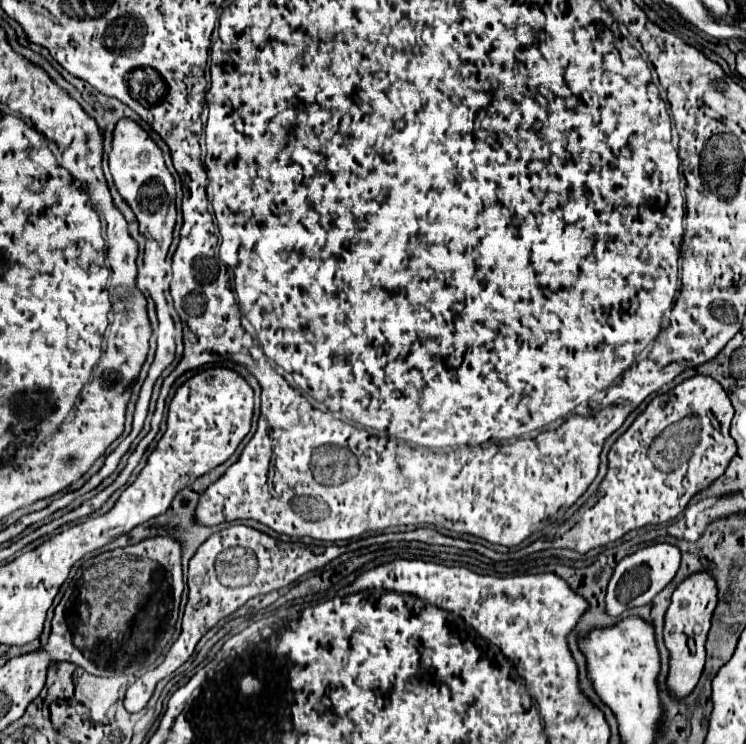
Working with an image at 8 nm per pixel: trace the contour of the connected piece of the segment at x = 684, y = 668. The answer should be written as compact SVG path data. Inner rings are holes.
M707 572L687 577L673 592L673 602L665 614L665 646L671 652L671 668L667 686L677 700L685 698L699 682L705 664L705 640L711 626L711 616L717 606L717 582Z

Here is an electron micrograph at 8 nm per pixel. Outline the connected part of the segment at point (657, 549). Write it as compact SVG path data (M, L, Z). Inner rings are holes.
M653 544L647 548L641 548L629 556L625 556L615 572L613 578L609 580L609 588L607 588L607 596L605 596L605 604L607 604L607 612L611 616L621 616L623 612L637 608L637 606L645 606L649 604L657 592L661 592L677 574L681 564L681 550L675 544Z

